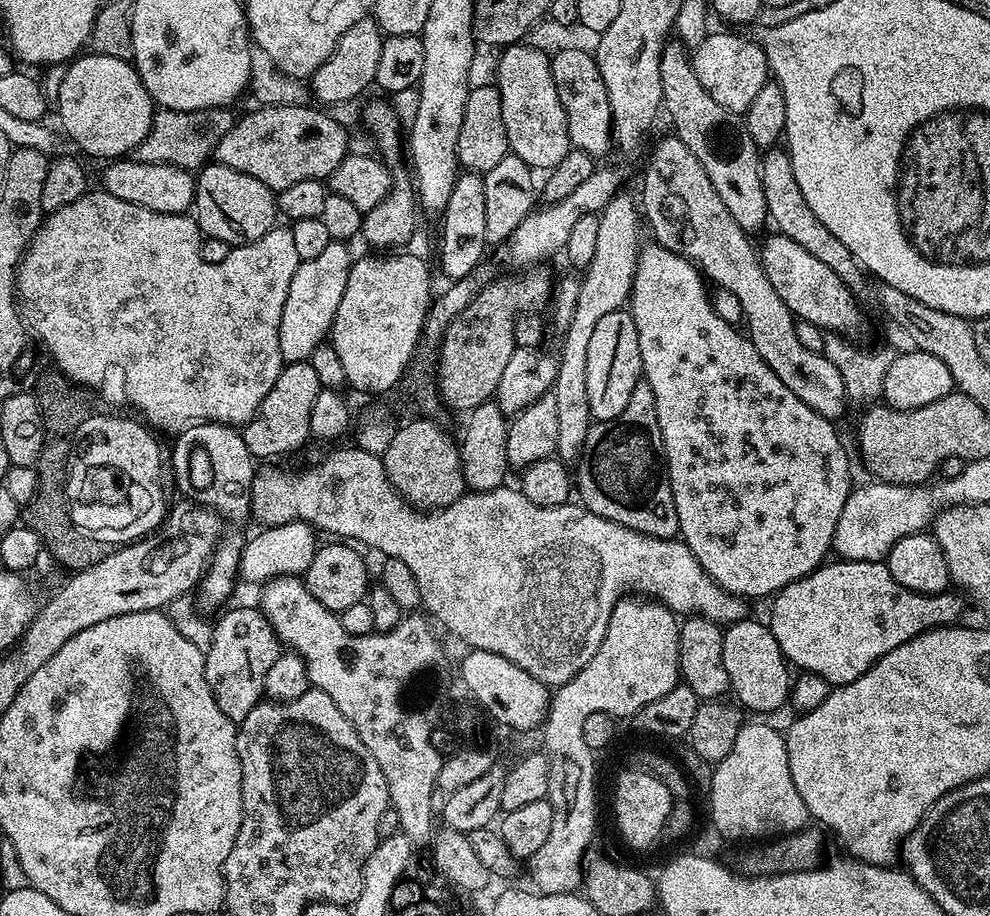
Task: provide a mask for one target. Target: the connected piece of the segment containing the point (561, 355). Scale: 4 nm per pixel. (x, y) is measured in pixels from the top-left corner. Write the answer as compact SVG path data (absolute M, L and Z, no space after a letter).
M618 194L599 213L598 222L598 243L594 249L594 262L583 273L578 290L578 306L567 317L568 329L564 332L564 341L560 344L558 351L558 374L552 383L550 395L554 398L558 409L558 446L556 451L559 459L565 462L572 462L580 455L580 447L584 444L584 439L588 433L588 428L593 424L590 414L590 398L586 398L586 346L590 346L590 337L594 334L594 326L598 326L598 321L604 314L621 311L629 303L632 295L632 283L636 273L636 258L642 247L640 240L640 224L642 228L642 212L630 197L625 194Z

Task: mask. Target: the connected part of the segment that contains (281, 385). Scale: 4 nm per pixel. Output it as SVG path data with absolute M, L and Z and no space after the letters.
M309 361L285 364L278 374L278 382L270 386L270 394L262 398L262 406L258 406L254 419L243 425L242 435L246 450L250 450L257 461L268 462L271 461L268 460L271 456L296 452L304 443L309 443L310 413L320 390L318 374L314 374L314 366Z

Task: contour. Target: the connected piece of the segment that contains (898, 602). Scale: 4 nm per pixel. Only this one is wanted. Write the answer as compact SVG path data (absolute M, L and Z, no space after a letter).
M841 559L832 563L821 564L810 575L790 582L771 597L772 613L766 617L766 623L789 665L800 672L818 674L826 678L829 685L853 684L870 670L870 666L874 666L874 662L878 662L878 658L882 658L882 654L890 654L894 646L902 646L902 642L931 628L955 625L959 621L956 619L964 612L965 601L955 591L927 596L906 590L906 586L894 582L894 574L890 574L887 563Z

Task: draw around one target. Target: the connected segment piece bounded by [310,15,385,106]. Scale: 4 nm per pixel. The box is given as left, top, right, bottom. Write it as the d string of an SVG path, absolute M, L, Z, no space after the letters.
M371 15L362 18L362 22L354 22L354 26L338 38L334 54L330 54L330 58L326 58L326 62L322 62L322 66L318 66L316 73L310 77L312 92L321 100L319 103L324 106L344 104L362 95L368 87L371 89L376 83L378 57L382 55L384 41L385 37Z

